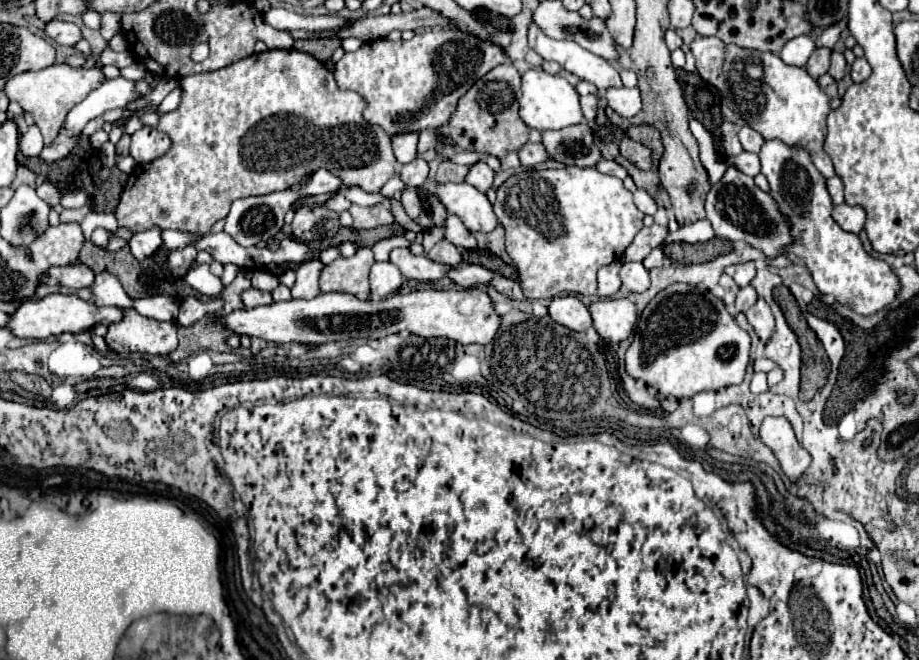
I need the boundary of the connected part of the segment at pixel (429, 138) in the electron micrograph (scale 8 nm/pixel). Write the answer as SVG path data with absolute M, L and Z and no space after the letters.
M431 129L419 133L419 153L425 153L429 149L435 149L439 143L451 143L451 141L445 135L437 135Z

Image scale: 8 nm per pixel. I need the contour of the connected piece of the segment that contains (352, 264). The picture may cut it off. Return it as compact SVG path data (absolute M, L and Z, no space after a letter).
M361 247L353 257L339 257L325 265L319 277L319 291L351 293L359 299L369 297L369 269L373 265L373 253L369 247Z

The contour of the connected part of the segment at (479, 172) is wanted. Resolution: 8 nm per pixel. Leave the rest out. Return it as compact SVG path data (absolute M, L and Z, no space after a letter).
M477 163L477 165L473 165L473 167L469 169L469 173L467 173L467 183L471 183L473 187L477 187L479 191L485 193L485 191L491 187L491 183L493 183L493 175L495 175L495 171L493 171L489 165Z

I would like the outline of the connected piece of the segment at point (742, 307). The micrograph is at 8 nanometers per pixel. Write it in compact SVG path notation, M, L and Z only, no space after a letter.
M751 285L739 289L739 295L735 299L735 313L747 313L749 307L753 307L757 301L757 293Z

